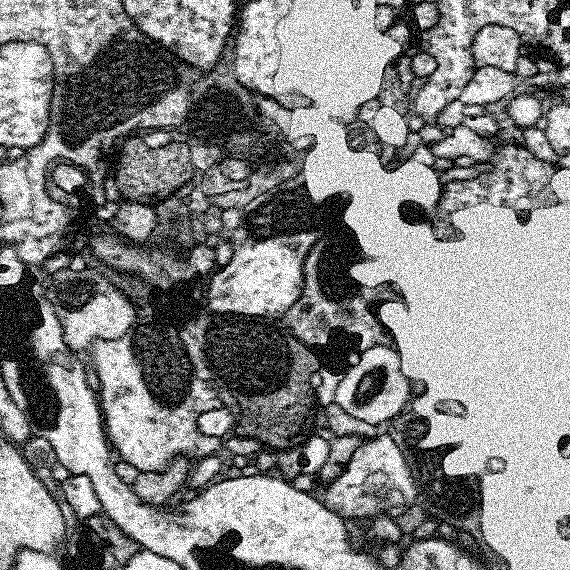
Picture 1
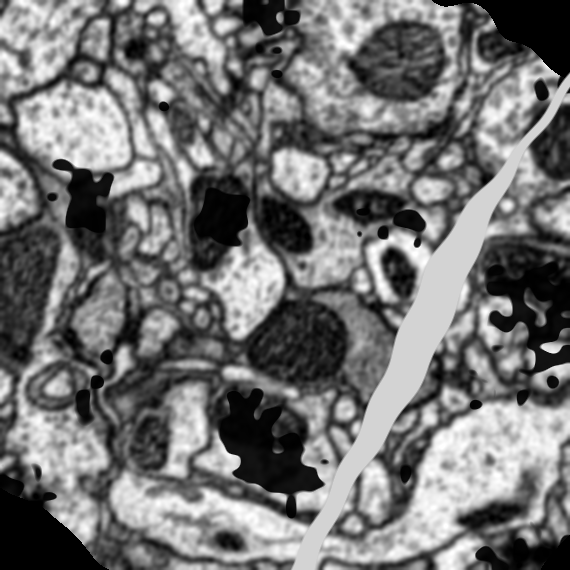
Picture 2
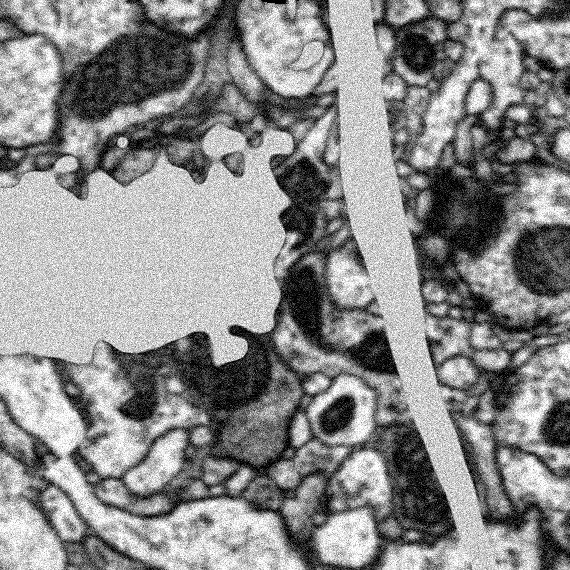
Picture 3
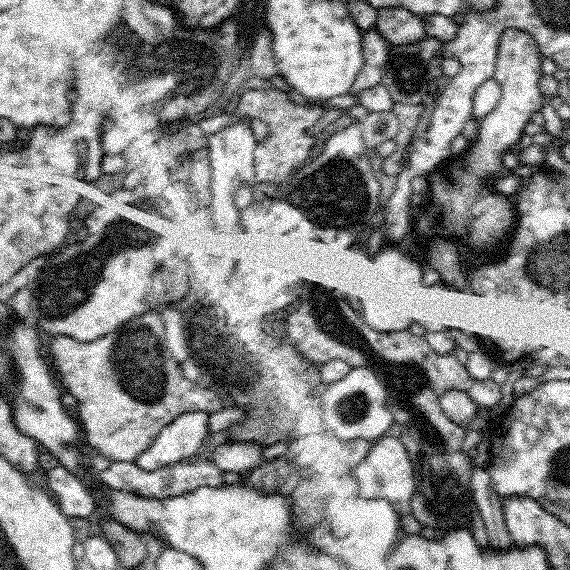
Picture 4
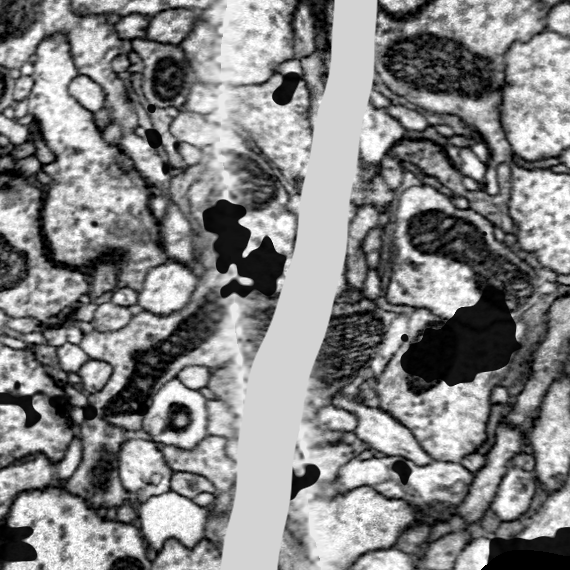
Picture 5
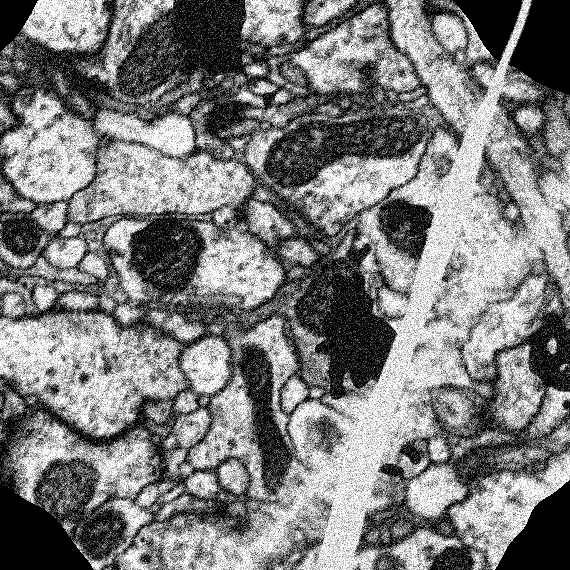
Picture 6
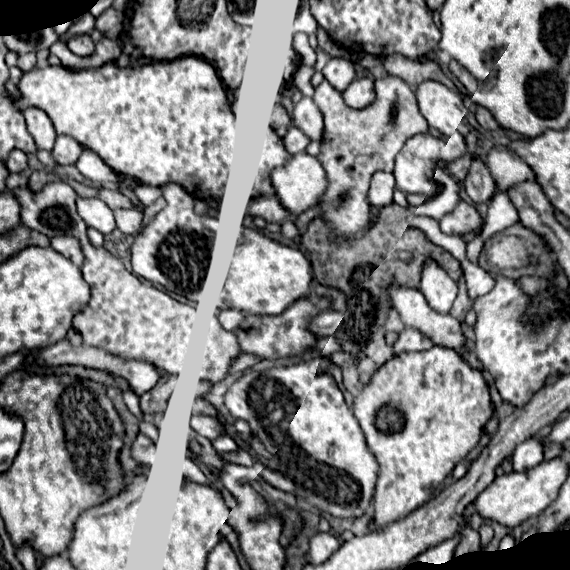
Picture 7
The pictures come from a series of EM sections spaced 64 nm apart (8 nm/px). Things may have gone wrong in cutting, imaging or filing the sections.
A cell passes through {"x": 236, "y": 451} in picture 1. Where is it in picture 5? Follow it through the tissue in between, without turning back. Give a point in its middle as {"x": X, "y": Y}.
{"x": 324, "y": 462}

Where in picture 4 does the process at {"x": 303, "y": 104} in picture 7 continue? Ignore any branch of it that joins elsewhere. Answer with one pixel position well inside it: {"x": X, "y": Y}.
{"x": 444, "y": 344}

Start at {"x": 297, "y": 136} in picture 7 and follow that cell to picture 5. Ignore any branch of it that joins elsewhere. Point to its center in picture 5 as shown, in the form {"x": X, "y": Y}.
{"x": 125, "y": 298}

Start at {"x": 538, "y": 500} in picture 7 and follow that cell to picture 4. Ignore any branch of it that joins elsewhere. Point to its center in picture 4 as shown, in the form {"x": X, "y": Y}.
{"x": 20, "y": 449}

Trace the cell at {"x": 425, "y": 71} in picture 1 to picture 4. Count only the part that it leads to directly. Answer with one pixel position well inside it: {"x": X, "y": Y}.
{"x": 450, "y": 67}

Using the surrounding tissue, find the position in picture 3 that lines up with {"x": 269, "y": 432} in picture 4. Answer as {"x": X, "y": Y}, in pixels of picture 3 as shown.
{"x": 257, "y": 454}

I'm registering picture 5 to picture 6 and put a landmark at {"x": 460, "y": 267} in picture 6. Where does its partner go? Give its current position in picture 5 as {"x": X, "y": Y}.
{"x": 427, "y": 396}

